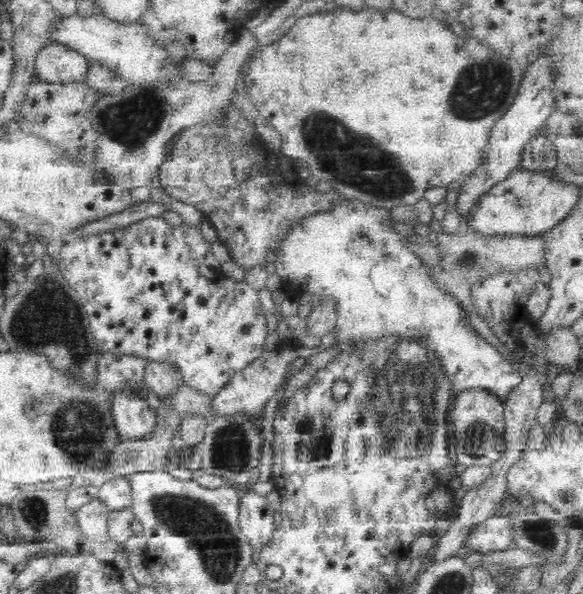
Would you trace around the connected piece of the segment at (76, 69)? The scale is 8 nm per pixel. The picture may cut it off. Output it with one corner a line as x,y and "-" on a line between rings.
45,44
35,60
35,74
45,83
75,84
86,82
88,58
62,44

